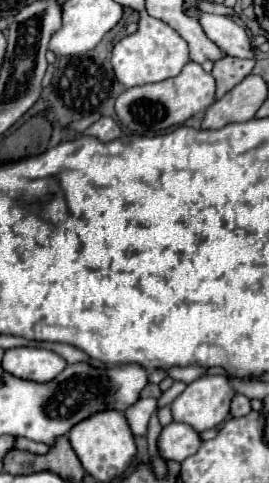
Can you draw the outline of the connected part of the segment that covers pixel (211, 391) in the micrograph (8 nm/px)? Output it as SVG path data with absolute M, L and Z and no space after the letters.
M224 375L200 377L172 401L172 417L200 433L220 425L228 417L232 397L234 391Z

